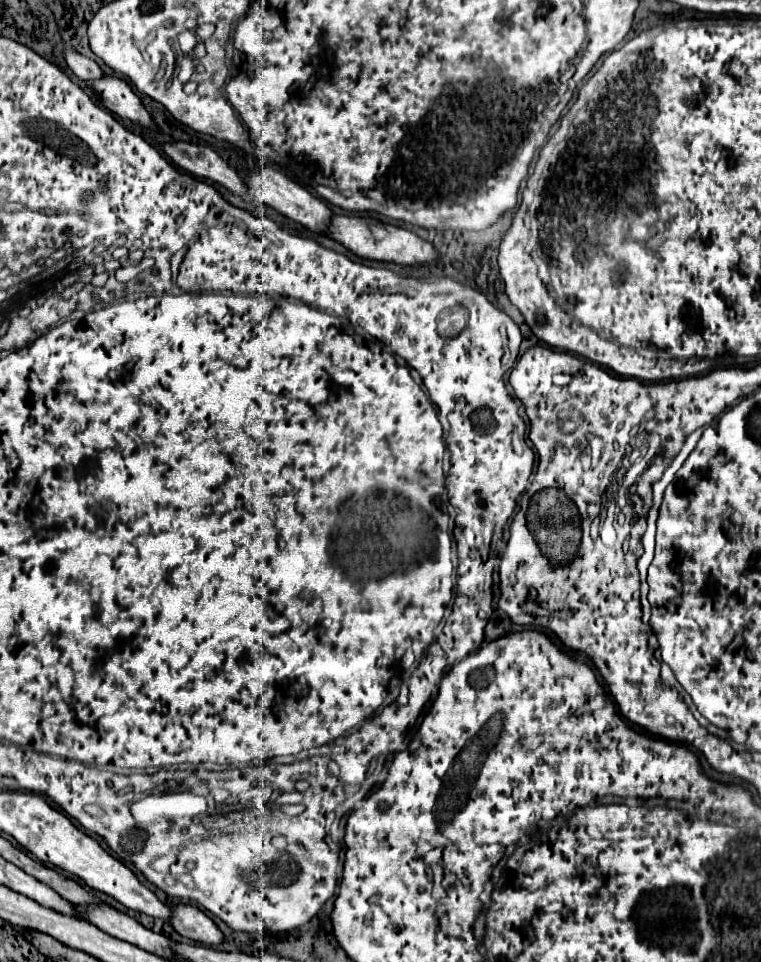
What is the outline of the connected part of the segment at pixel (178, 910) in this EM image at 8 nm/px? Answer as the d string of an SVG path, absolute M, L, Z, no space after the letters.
M173 905L173 913L169 919L169 925L187 939L193 939L203 945L219 945L223 941L221 931L217 925L197 907L193 905Z

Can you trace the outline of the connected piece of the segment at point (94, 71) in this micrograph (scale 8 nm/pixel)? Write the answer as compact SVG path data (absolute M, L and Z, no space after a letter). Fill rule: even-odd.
M69 49L65 51L65 61L69 65L69 69L81 79L81 81L93 81L93 79L101 79L103 77L103 71L101 67L89 59L89 57L83 57L81 53Z

